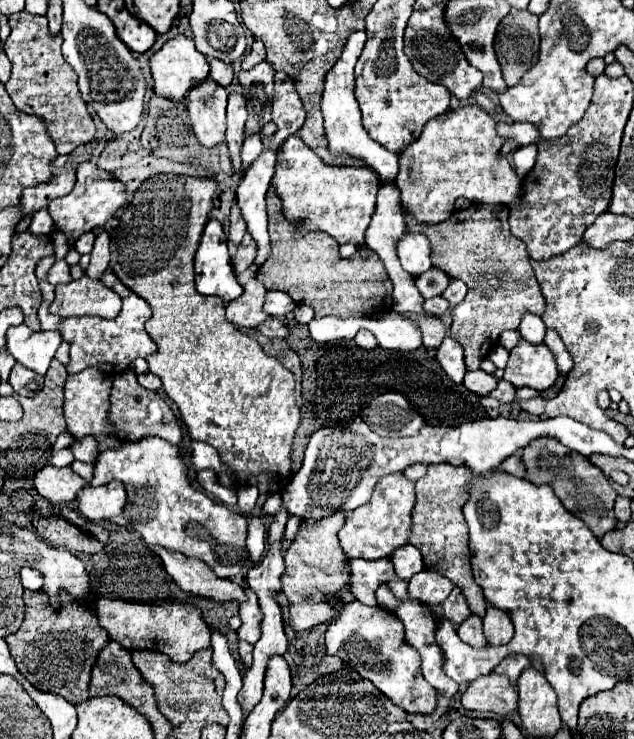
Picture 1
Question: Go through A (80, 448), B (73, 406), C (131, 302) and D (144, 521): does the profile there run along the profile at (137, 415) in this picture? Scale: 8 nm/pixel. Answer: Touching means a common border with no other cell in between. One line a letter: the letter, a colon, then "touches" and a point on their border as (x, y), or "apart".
A: apart
B: touches (107, 413)
C: touches (121, 372)
D: touches (153, 435)

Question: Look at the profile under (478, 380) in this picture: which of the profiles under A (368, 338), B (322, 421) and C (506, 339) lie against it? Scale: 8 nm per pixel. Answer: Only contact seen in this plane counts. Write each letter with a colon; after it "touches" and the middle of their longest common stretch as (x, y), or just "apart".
A: apart
B: touches (469, 390)
C: apart

